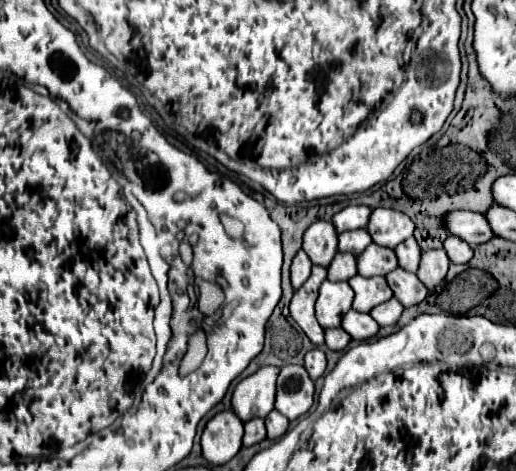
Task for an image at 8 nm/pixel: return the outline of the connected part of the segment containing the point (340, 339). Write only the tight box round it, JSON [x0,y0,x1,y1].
[325,328,351,350]

